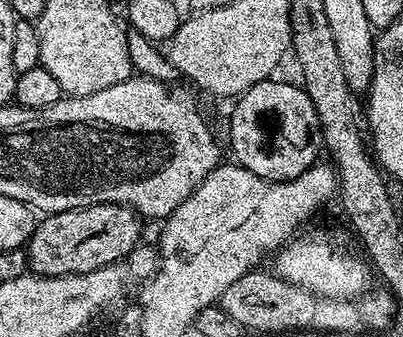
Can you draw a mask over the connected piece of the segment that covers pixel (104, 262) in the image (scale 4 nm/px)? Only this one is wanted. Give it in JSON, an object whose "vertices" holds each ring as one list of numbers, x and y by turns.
{"vertices":[[91,205,47,214,28,238,28,268,38,277,65,277,113,265,141,244,140,224,140,214,126,205]]}

